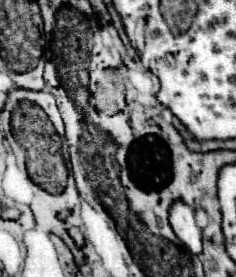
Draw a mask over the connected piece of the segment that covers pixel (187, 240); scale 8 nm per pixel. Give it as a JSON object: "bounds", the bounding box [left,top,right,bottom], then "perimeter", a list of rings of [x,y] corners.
{"bounds":[170,201,202,253],"perimeter":[[[176,201],[170,207],[170,225],[178,239],[192,251],[202,253],[202,229],[194,221],[194,209],[184,201]]]}

